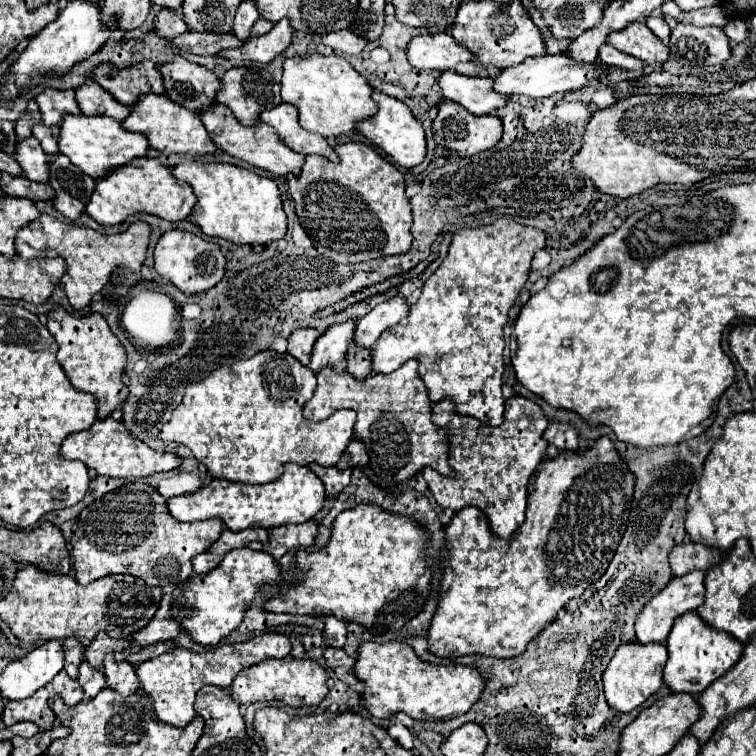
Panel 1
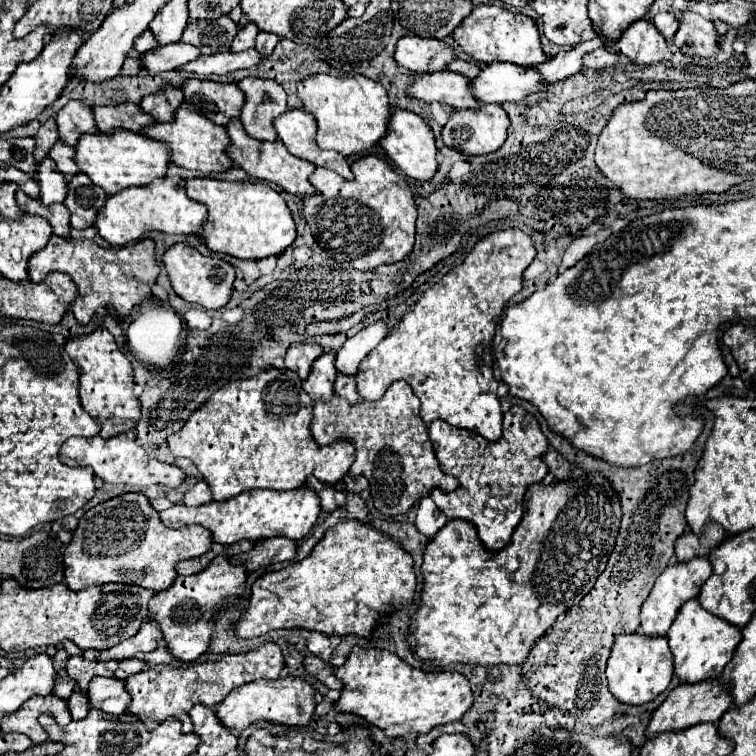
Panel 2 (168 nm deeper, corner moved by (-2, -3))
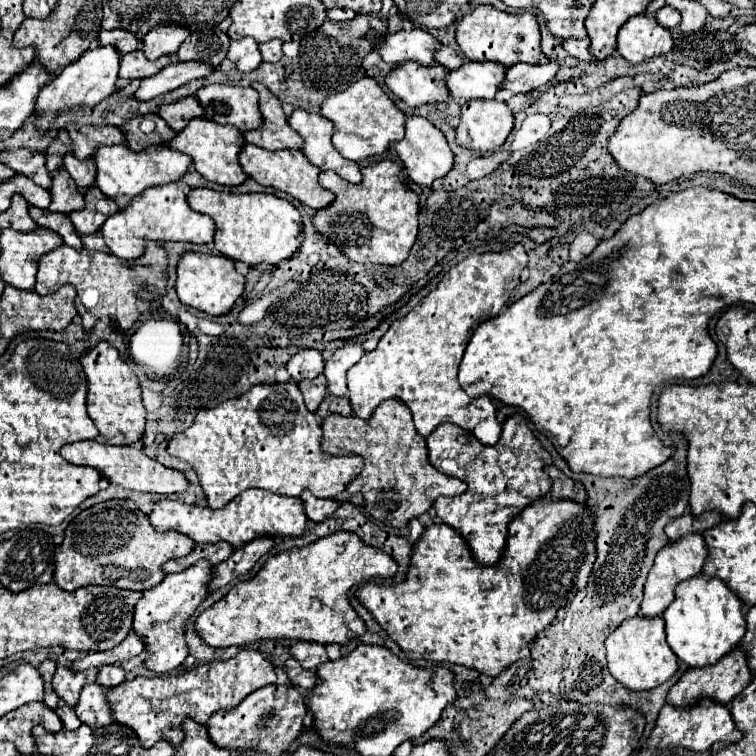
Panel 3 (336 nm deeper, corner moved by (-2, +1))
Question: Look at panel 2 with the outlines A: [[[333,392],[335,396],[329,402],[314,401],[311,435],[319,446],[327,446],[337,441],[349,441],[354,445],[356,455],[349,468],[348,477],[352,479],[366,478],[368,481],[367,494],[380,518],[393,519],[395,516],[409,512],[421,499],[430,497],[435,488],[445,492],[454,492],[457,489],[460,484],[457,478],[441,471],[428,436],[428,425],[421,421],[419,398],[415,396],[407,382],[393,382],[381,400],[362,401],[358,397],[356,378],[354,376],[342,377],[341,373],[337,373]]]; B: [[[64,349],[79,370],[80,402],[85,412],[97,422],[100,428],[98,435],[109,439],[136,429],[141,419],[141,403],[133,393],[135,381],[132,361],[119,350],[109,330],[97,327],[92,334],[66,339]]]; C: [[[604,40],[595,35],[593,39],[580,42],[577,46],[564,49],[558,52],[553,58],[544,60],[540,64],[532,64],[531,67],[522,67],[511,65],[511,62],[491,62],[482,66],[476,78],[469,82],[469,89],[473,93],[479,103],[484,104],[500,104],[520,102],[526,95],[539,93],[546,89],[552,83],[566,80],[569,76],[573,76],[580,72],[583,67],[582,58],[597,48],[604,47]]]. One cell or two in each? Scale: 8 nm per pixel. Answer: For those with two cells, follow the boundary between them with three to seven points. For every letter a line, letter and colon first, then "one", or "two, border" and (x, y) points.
A: two, border (335, 396), (346, 400), (350, 404), (356, 404), (361, 400)
B: one
C: two, border (529, 67), (533, 68), (540, 76), (540, 79), (547, 85)

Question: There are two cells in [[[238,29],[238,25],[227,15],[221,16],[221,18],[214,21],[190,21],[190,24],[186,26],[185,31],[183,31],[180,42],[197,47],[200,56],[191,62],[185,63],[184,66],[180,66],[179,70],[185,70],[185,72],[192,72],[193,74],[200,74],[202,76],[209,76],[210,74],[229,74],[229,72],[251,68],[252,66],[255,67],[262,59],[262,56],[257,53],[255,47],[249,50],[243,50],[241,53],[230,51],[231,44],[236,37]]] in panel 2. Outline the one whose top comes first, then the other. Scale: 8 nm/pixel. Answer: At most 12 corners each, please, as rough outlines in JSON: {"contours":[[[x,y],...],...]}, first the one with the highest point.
{"contours":[[[227,15],[190,21],[180,42],[200,55],[230,51],[238,25]],[[255,47],[241,53],[200,55],[179,70],[229,74],[261,62]]]}

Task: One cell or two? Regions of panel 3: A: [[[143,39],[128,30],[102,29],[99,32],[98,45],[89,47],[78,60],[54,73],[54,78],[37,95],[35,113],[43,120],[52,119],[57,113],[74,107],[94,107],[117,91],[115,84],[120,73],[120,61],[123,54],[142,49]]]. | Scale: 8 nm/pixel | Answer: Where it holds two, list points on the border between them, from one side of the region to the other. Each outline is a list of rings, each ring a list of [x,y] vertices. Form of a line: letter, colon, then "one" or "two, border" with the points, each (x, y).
A: two, border (98, 45), (112, 44), (121, 55)

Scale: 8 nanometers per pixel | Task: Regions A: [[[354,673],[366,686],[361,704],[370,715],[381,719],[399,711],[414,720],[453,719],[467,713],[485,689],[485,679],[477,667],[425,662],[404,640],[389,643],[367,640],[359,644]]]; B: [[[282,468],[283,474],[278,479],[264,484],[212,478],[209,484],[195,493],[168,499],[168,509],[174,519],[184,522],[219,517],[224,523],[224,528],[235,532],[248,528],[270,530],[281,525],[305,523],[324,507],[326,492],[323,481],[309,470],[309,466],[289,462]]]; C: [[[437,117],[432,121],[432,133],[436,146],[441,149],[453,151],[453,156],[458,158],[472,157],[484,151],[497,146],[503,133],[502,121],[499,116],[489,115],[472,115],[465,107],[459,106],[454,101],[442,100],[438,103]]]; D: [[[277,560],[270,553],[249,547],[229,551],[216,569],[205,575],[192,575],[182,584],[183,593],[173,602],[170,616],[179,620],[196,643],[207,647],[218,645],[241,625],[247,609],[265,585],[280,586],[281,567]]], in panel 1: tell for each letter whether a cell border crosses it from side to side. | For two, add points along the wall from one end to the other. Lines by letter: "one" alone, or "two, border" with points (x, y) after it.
A: one
B: one
C: one
D: one

